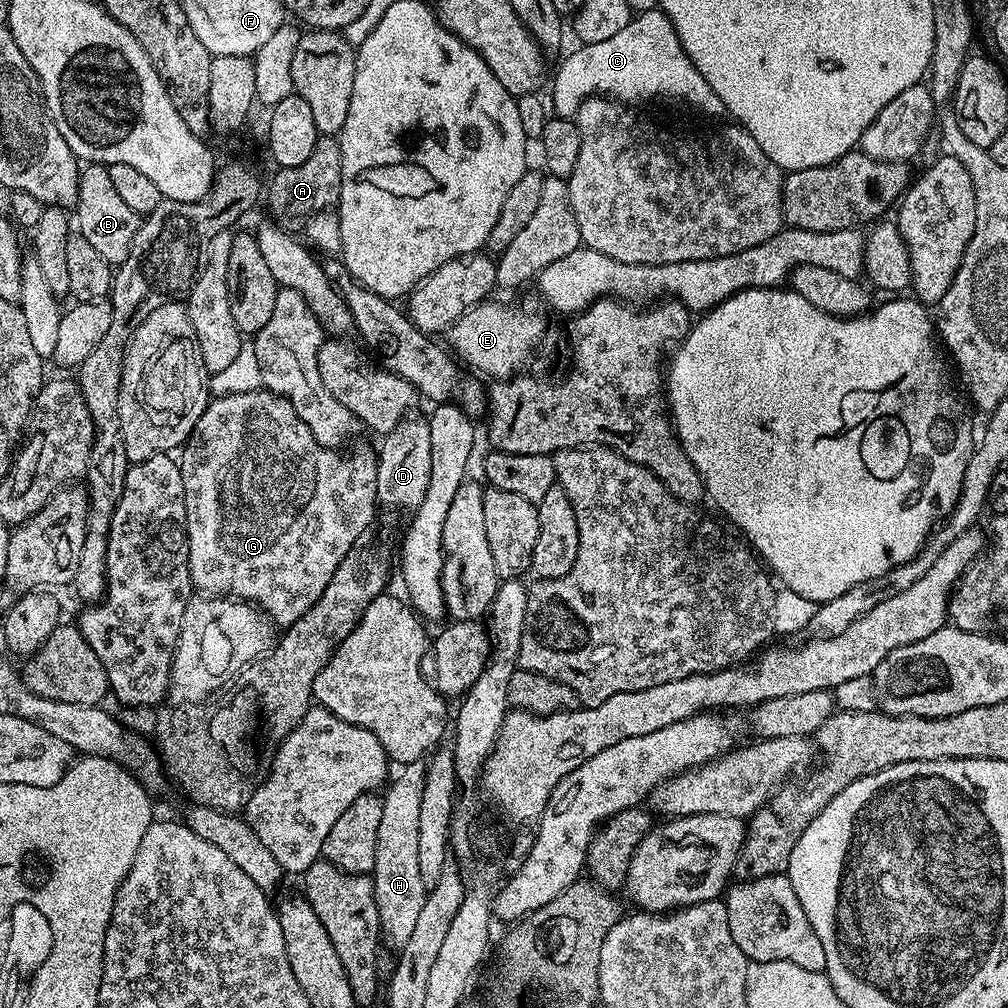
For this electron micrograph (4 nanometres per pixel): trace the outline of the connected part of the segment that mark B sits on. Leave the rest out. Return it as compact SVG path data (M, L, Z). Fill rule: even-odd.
M85 163L80 170L74 220L80 223L79 235L84 236L86 242L90 242L90 246L94 246L94 250L98 250L98 254L102 254L102 258L106 258L113 266L120 265L128 257L130 246L142 223L142 217L126 206L117 188L111 184L107 167L89 163Z

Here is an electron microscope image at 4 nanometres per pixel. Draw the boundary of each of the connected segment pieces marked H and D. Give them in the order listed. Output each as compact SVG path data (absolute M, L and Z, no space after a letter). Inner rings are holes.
M405 764L399 771L396 781L394 776L387 785L388 793L382 796L382 822L378 822L374 866L370 873L380 919L380 935L385 945L393 944L396 950L410 942L410 934L418 923L426 895L422 870L418 870L418 813L422 807L422 786L426 782L424 764Z
M408 416L398 424L386 437L381 441L381 448L378 448L378 490L376 491L377 501L381 504L388 504L398 508L408 508L415 510L424 500L428 482L430 480L431 453L430 453L430 428L425 417L414 418Z

